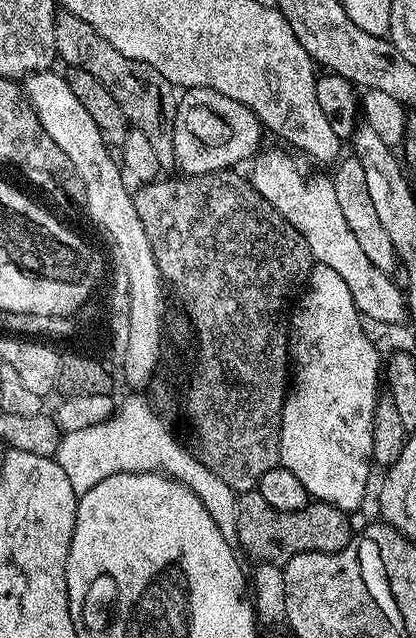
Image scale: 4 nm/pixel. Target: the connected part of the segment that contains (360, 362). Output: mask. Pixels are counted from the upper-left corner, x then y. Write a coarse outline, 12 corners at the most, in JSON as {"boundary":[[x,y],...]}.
{"boundary":[[338,274],[291,314],[281,461],[354,512],[383,358]]}

